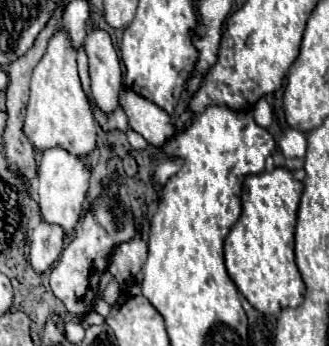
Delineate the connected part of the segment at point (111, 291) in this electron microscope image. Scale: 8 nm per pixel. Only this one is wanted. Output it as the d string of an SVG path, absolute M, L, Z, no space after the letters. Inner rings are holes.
M112 279L103 293L103 300L113 306L117 302L121 292L122 286L115 279Z

